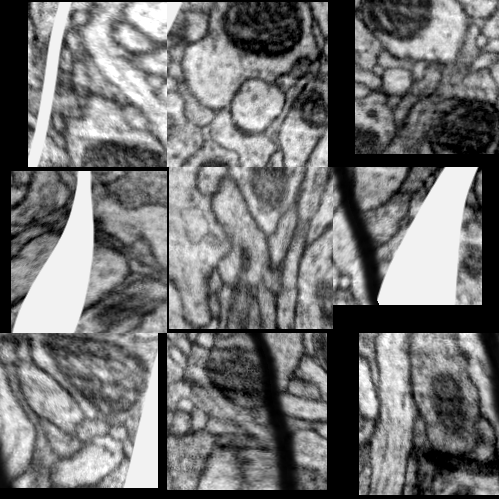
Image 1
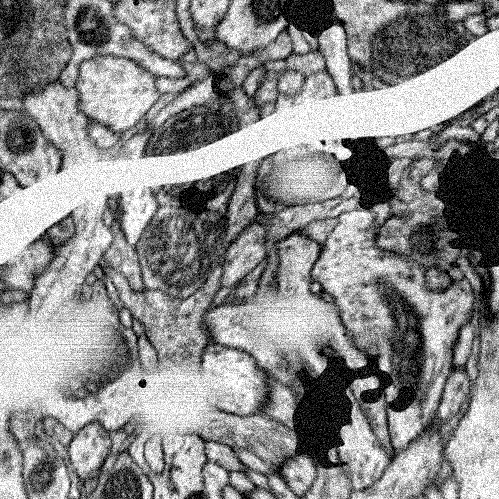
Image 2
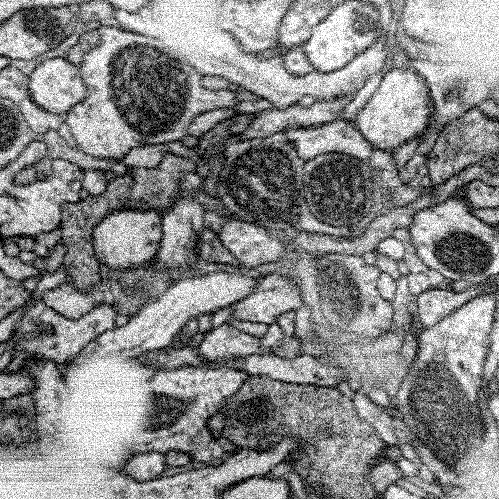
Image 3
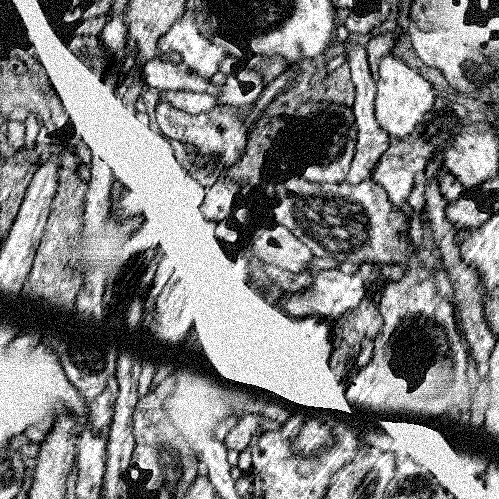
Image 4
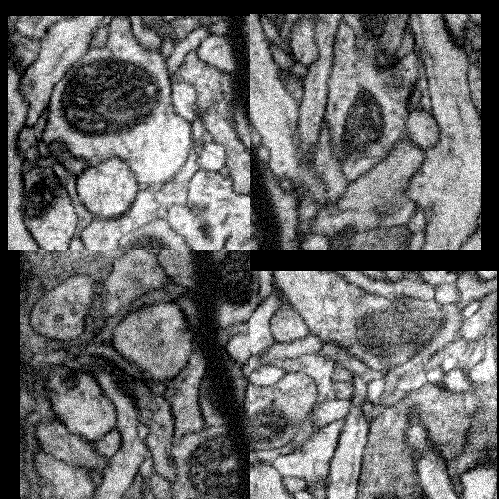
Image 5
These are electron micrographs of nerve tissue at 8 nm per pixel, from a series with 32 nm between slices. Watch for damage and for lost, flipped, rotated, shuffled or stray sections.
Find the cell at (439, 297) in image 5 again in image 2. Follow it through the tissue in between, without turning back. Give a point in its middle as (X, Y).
(475, 24)

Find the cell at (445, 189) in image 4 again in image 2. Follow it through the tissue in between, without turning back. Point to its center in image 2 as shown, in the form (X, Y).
(60, 233)

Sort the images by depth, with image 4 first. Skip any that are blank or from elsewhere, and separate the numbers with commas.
4, 1, 5, 3, 2

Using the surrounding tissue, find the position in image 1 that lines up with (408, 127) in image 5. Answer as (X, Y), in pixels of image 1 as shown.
(226, 175)

